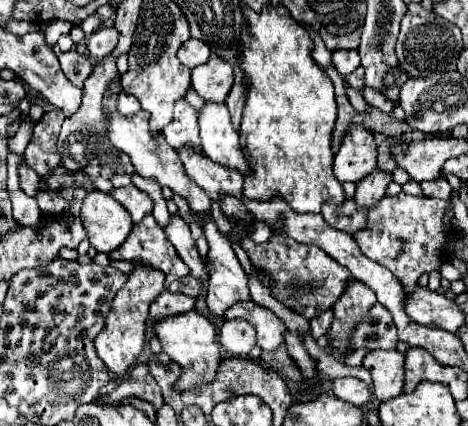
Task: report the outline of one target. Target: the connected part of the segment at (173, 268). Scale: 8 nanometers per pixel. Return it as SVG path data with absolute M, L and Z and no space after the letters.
M146 215L138 225L134 225L130 237L118 249L114 249L110 257L152 265L166 275L166 285L188 275L190 271L178 257L174 245L170 245L166 231L154 221L152 215Z

